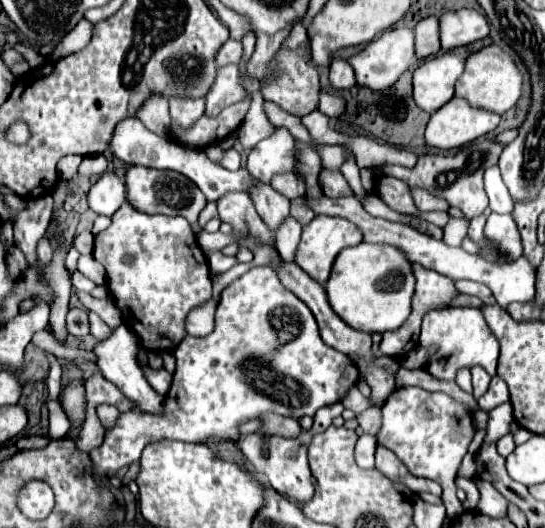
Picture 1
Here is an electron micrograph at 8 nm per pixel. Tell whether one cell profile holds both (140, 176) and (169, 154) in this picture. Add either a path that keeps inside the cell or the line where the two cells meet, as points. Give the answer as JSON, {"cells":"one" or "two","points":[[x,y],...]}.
{"cells":"two","points":[[127,166],[141,165],[149,168],[180,172],[201,189],[208,202]]}

